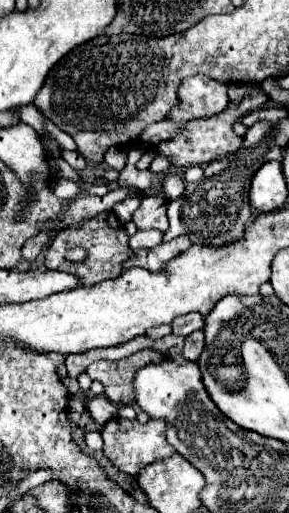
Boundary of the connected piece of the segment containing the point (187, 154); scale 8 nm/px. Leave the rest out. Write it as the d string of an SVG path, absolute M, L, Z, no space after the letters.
M250 85L248 97L246 97L238 107L228 105L228 109L222 111L218 117L214 115L212 121L210 121L210 119L194 119L187 122L184 127L182 127L182 133L180 133L178 137L173 137L168 141L162 141L157 145L157 148L151 150L150 153L144 153L142 159L136 163L136 167L138 167L138 169L148 169L148 167L150 167L150 161L153 160L156 154L167 155L171 159L172 164L180 167L206 165L206 163L210 163L210 161L214 161L214 159L218 159L218 157L224 157L224 155L236 151L236 149L240 147L240 143L242 143L242 137L234 135L232 125L234 125L242 115L246 115L248 111L260 109L260 107L264 107L266 103L268 103L268 95L262 93L258 85Z

